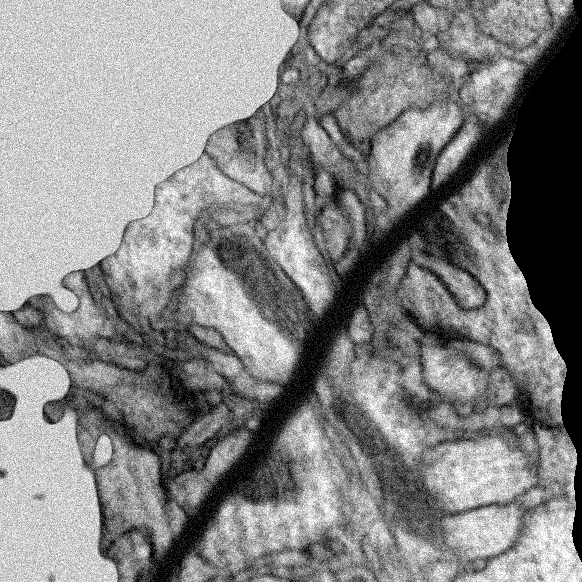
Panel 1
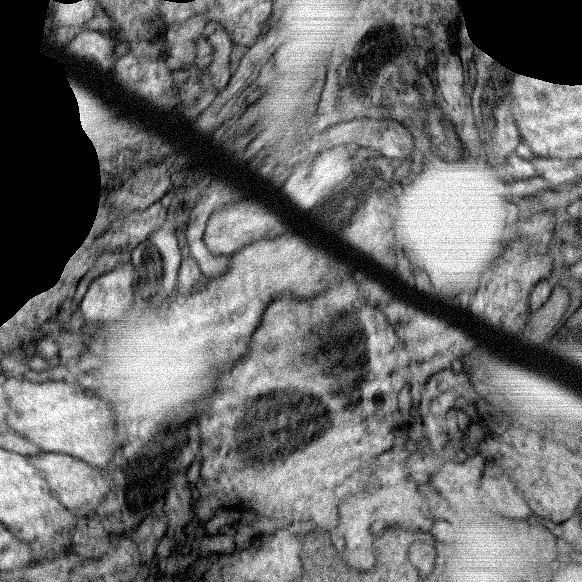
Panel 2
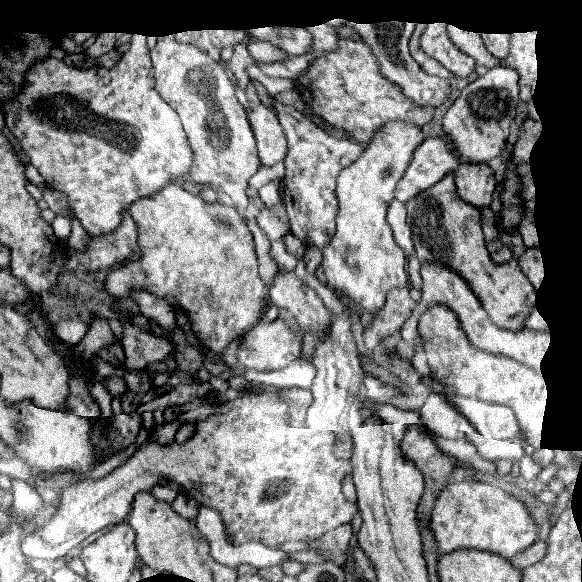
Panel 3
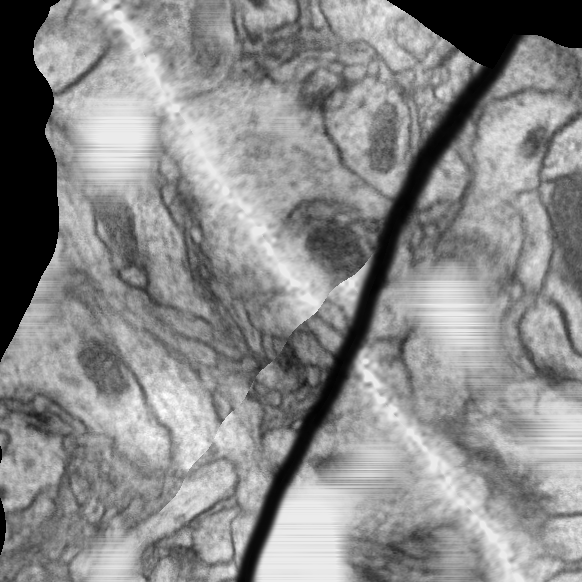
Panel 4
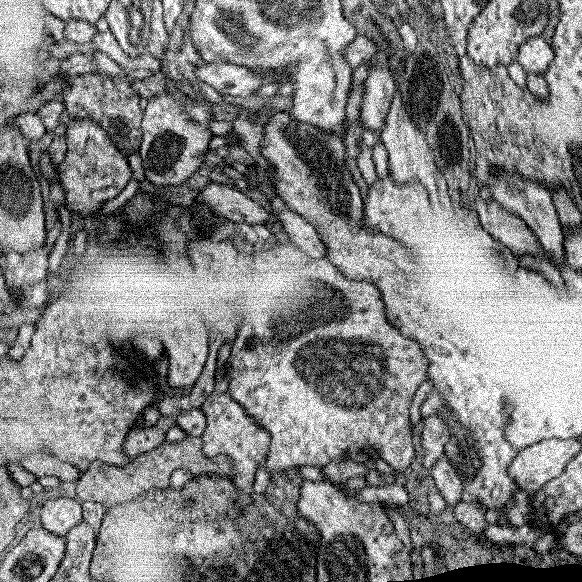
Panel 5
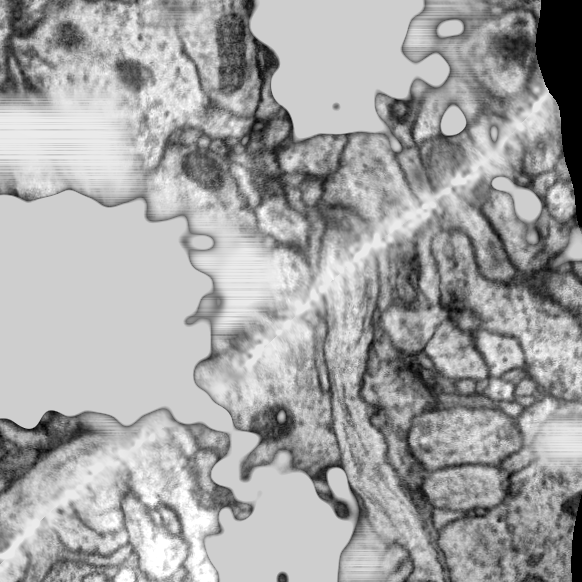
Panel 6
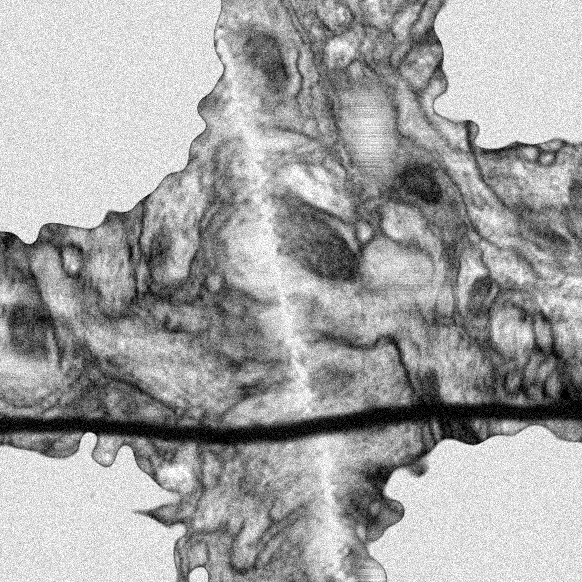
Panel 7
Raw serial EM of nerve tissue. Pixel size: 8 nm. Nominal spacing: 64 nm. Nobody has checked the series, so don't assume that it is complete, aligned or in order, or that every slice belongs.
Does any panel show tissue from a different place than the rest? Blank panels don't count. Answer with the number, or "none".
none

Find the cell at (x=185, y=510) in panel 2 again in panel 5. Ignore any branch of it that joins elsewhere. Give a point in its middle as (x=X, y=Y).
(x=435, y=429)

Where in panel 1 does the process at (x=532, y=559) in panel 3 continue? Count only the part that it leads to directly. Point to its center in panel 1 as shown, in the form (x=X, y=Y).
(x=536, y=497)

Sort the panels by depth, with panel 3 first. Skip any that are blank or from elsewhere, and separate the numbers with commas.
3, 6, 4, 1, 7, 2, 5

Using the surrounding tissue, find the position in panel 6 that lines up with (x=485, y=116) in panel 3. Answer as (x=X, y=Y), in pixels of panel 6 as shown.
(x=506, y=59)

